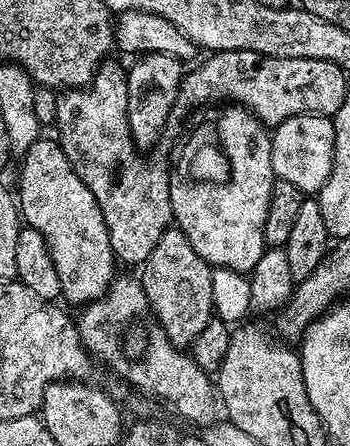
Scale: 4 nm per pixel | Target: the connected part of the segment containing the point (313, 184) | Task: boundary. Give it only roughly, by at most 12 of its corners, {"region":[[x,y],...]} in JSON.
{"region":[[299,113],[275,126],[272,169],[319,194],[334,163],[334,123]]}

